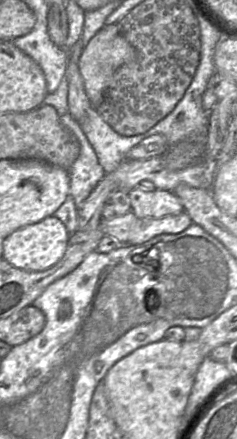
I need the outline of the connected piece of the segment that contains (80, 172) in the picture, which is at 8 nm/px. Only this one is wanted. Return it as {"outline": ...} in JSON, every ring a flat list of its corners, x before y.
{"outline":[[70,113,61,116,60,120,76,136,80,144,79,157,69,171,70,196,78,208,105,177,106,172,101,166,96,152,79,122]]}

